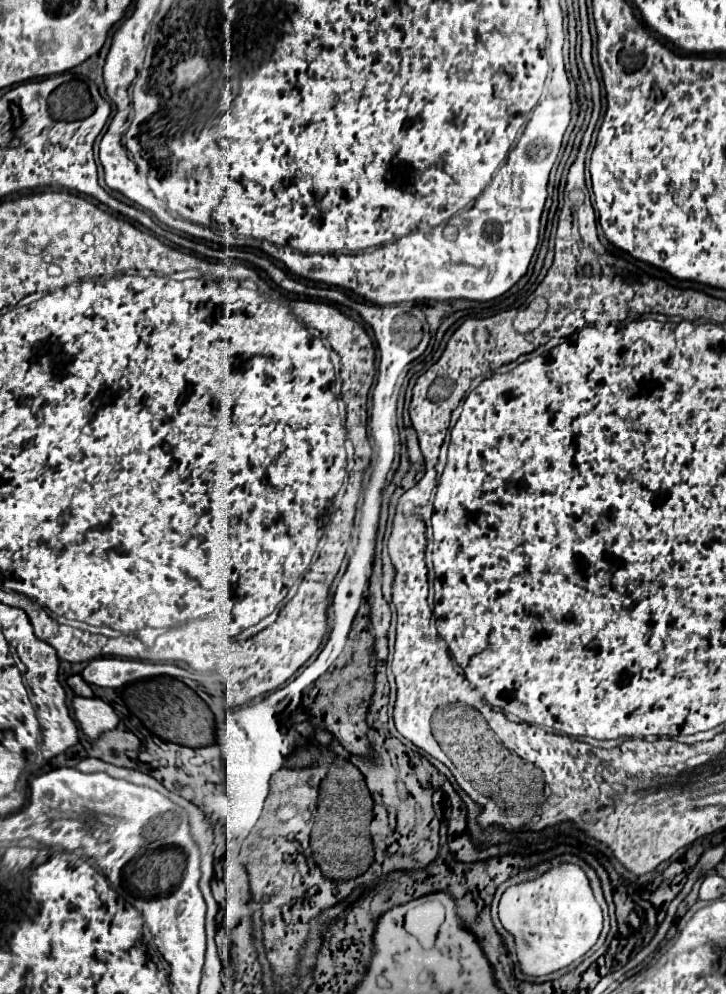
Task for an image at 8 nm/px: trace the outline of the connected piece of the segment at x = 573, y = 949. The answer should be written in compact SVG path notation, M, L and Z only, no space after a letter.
M573 862L557 864L535 880L509 886L499 900L499 920L515 936L521 970L529 976L543 976L577 962L597 942L603 928L601 908L587 874Z

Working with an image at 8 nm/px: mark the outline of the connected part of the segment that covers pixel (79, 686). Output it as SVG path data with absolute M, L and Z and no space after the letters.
M73 674L67 678L67 684L75 690L75 694L81 694L81 696L93 696L93 688L83 680L81 674Z

